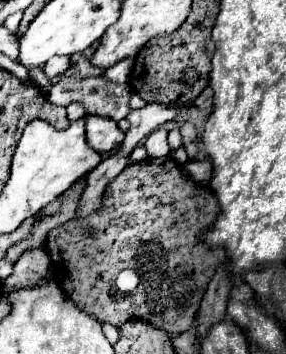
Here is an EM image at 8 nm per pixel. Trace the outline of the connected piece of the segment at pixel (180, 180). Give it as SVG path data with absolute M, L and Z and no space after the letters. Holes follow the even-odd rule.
M147 157L139 163L127 165L117 175L117 179L109 183L99 211L95 211L87 219L71 221L67 225L63 223L61 227L49 231L45 251L51 257L51 267L57 285L81 311L87 311L97 321L119 327L127 319L143 319L171 335L185 333L193 325L193 317L207 289L207 283L219 267L217 263L221 263L225 257L223 249L215 247L215 251L211 251L197 241L197 233L215 221L217 211L219 205L215 201L213 191L205 183L189 179L175 159ZM123 269L137 271L139 285L133 293L119 295L113 285L115 277Z

